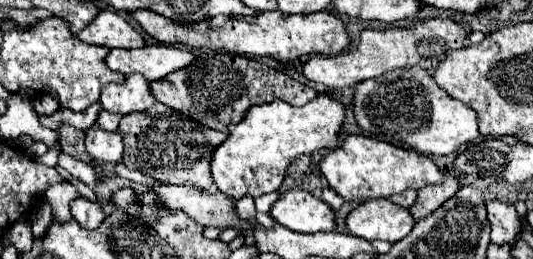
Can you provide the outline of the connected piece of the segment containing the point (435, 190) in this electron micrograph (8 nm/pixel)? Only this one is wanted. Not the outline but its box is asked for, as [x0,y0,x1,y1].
[408,173,458,221]

